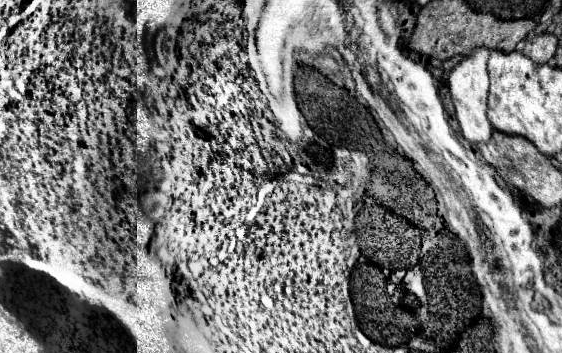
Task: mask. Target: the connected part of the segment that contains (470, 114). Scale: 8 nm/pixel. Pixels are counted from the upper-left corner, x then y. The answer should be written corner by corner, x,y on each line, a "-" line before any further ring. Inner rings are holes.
476,49
472,55
468,55
462,63
454,67
454,71
448,77
448,89
456,107
456,117
462,129
462,135
476,147
482,143
488,143
492,139
494,127
488,121
486,115
486,103
488,103
488,49

